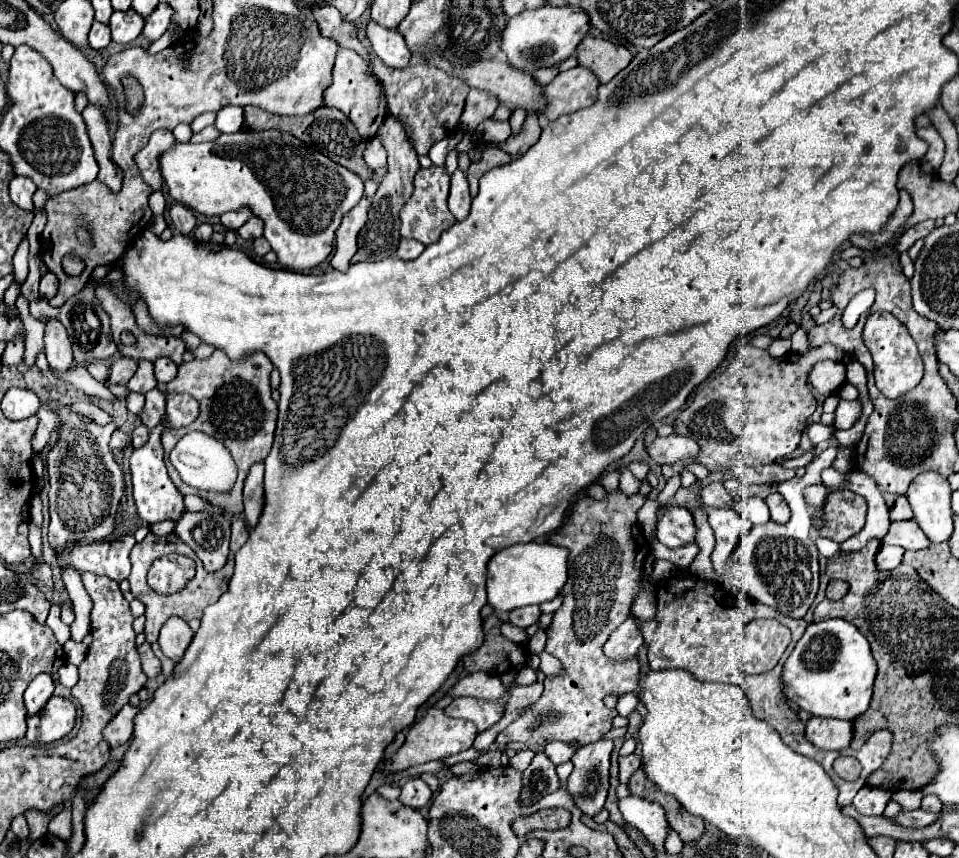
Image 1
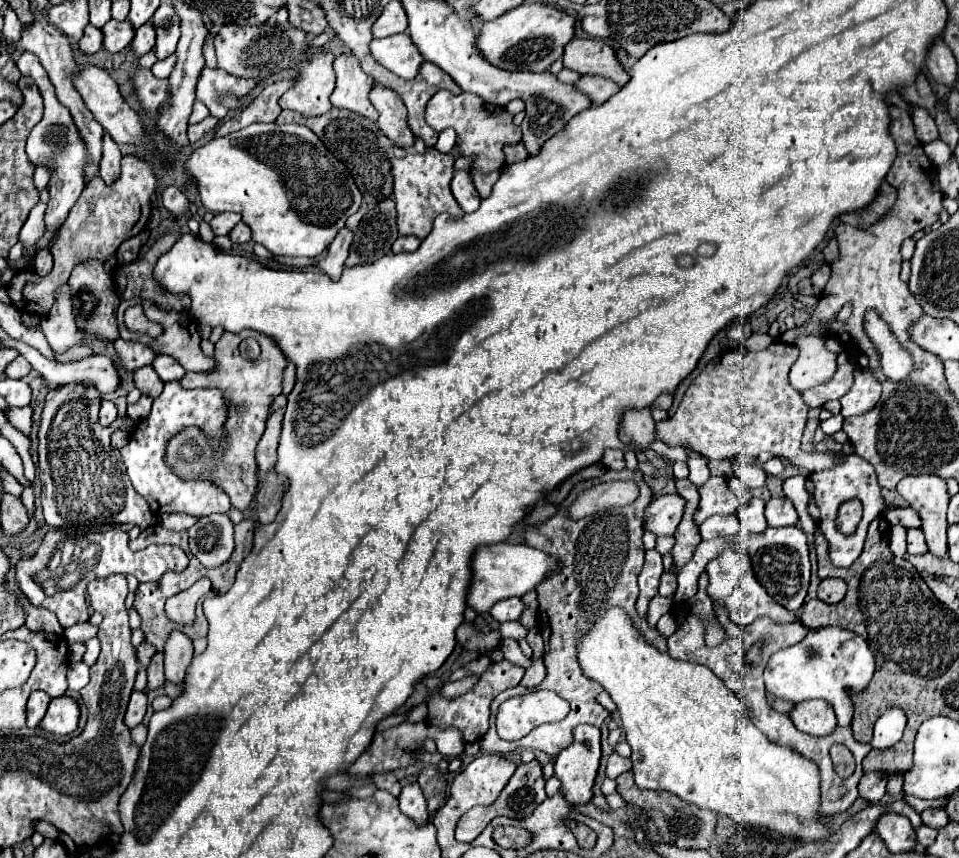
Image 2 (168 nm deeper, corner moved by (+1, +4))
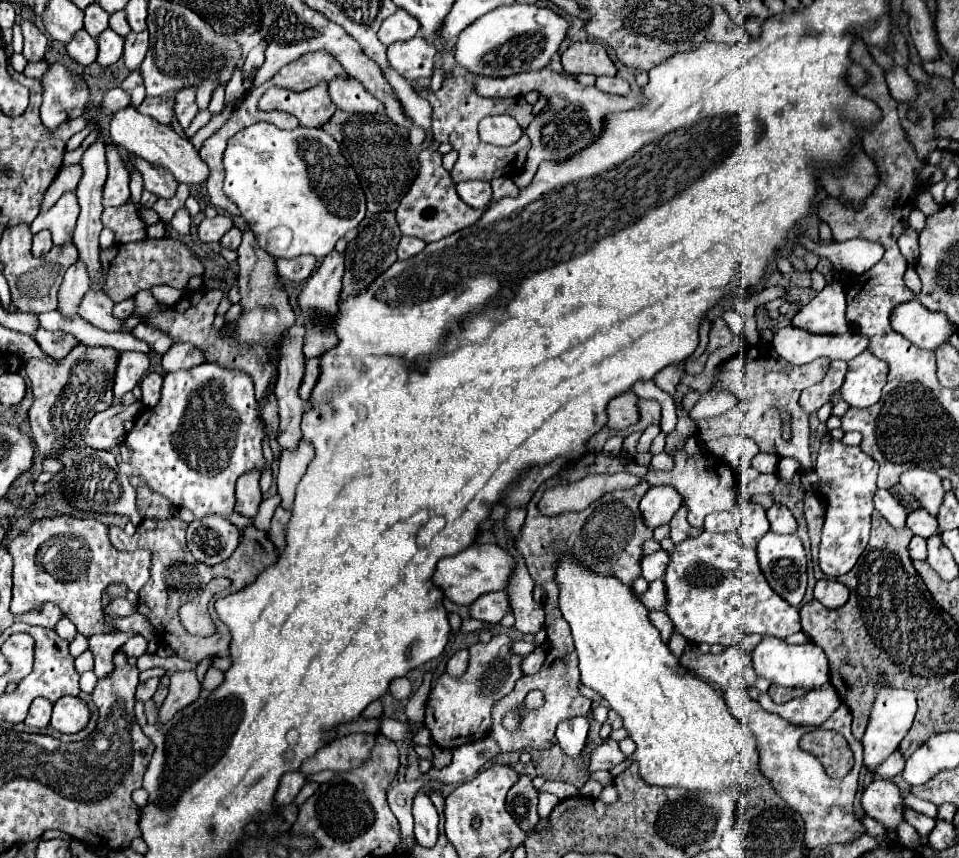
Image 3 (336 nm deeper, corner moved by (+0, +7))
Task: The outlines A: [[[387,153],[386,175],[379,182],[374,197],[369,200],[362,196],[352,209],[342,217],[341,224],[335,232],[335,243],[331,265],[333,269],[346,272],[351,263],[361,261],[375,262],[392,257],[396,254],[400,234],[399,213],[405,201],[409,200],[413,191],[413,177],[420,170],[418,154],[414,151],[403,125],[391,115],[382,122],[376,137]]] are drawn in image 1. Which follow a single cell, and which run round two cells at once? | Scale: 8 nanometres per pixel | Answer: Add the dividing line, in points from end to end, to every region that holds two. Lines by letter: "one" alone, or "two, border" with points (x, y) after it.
A: two, border (371, 200), (368, 205), (366, 220), (356, 237), (356, 251), (350, 260), (351, 262)

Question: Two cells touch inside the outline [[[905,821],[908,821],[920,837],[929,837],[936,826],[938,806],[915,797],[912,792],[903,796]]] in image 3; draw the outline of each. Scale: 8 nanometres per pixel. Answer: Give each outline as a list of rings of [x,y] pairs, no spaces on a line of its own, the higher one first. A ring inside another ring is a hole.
[[[909,792],[903,796],[903,806],[931,818],[937,818],[938,815],[937,805],[933,805],[932,802],[924,801],[918,797],[915,797],[912,792]]]
[[[904,808],[905,821],[908,821],[914,829],[918,832],[920,837],[929,837],[930,832],[934,830],[936,826],[936,818],[928,817],[922,813]]]

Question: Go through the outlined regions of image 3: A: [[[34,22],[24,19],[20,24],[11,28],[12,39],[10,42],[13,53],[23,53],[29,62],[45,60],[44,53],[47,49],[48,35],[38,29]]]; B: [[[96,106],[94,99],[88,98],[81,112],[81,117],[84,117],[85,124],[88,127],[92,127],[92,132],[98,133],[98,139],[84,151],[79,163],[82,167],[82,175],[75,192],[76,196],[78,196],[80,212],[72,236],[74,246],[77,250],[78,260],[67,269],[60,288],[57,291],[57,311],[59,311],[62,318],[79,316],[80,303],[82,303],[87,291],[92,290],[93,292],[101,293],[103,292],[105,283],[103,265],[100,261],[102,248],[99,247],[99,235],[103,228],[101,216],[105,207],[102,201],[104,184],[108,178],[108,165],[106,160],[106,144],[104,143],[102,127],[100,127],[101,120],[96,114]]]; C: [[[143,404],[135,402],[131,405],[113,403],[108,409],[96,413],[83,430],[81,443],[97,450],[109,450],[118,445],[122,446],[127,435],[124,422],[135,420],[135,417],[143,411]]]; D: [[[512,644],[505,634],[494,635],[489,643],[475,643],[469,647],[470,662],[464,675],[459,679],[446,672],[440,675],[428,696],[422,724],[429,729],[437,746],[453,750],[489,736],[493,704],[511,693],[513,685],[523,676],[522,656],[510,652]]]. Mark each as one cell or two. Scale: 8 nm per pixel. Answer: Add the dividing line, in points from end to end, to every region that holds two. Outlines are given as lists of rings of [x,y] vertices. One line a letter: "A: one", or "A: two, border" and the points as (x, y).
A: two, border (19, 24), (23, 36), (23, 52)
B: two, border (78, 260), (83, 262), (87, 272), (89, 289)
C: one
D: one

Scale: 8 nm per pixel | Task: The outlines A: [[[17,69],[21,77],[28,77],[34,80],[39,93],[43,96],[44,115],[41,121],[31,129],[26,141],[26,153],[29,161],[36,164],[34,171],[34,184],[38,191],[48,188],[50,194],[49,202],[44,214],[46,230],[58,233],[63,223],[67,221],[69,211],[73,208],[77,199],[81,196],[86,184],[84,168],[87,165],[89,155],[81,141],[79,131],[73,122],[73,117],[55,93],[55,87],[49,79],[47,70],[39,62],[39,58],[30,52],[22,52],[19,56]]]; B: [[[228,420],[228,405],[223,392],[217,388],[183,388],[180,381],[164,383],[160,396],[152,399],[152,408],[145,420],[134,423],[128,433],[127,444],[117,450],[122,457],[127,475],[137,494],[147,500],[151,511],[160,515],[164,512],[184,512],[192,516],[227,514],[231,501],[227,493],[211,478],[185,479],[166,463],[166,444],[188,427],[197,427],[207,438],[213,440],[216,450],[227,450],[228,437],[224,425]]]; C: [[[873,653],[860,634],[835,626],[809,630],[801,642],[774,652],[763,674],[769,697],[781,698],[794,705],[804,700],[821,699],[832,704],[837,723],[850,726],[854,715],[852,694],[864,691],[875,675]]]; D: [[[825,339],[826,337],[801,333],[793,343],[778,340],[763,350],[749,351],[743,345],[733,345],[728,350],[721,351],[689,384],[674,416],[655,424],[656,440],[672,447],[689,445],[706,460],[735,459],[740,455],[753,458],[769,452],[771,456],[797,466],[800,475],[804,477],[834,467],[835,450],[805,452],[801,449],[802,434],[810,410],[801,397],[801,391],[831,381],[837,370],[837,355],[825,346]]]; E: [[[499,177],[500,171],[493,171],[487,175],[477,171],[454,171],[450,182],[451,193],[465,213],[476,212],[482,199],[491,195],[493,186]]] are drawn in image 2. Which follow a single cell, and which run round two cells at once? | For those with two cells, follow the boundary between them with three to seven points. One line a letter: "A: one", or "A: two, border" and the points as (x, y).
A: two, border (36, 166), (48, 165), (53, 170), (47, 182), (47, 187)
B: one
C: one
D: two, border (793, 343), (798, 350), (798, 355), (790, 367), (788, 378), (789, 383), (800, 391)
E: two, border (470, 172), (472, 184), (482, 198)

